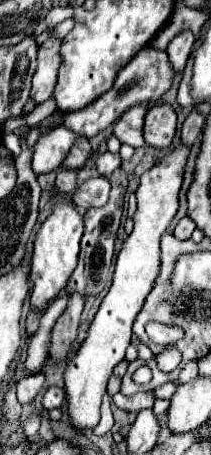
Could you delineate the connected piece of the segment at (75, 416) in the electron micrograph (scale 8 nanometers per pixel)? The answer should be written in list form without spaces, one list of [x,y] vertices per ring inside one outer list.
[[[177,147],[171,155],[159,161],[153,169],[141,175],[141,183],[137,189],[137,213],[135,213],[135,227],[131,235],[125,239],[113,273],[113,285],[105,295],[89,331],[87,339],[83,341],[77,355],[67,363],[65,369],[65,391],[67,391],[67,405],[69,415],[75,425],[83,429],[93,429],[99,423],[99,405],[101,395],[105,393],[107,381],[111,377],[113,367],[125,359],[125,349],[131,345],[131,325],[137,313],[143,307],[147,293],[159,273],[159,239],[169,227],[173,215],[177,213],[177,193],[183,183],[183,167],[187,161],[189,149]]]

